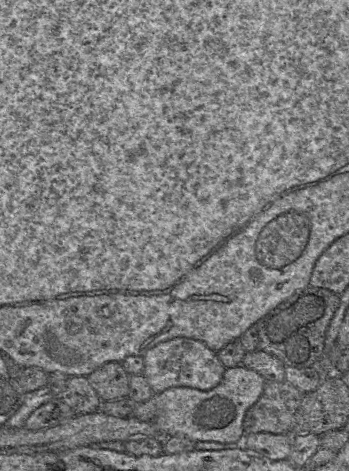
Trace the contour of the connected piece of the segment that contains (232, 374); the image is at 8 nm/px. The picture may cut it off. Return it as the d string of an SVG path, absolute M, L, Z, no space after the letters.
M240 364L226 368L221 382L210 390L202 391L183 386L168 388L154 395L157 415L153 422L163 438L180 436L194 442L241 444L245 436L243 430L245 414L261 396L265 383L265 379L259 373Z

